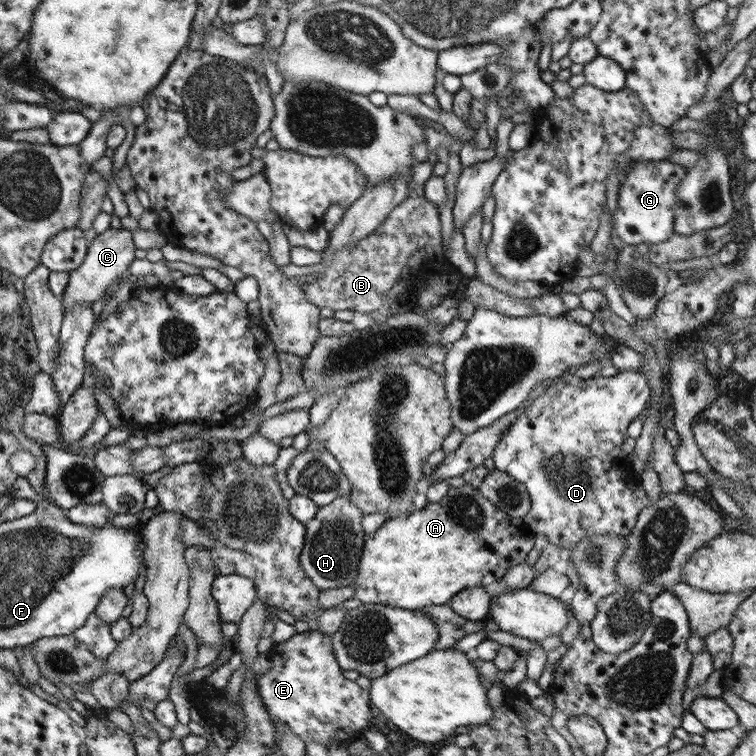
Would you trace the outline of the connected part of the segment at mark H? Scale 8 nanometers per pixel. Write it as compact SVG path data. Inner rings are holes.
M348 496L335 497L329 504L320 506L315 516L304 525L305 538L299 561L307 578L320 590L349 587L357 574L357 564L367 535L361 529L363 512Z

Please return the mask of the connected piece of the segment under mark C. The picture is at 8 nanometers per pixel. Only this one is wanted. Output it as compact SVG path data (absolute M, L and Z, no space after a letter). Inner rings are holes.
M109 227L102 233L91 238L90 245L86 248L86 253L81 264L69 273L67 288L61 297L61 315L65 316L73 307L79 303L91 305L98 298L103 297L111 291L111 285L121 278L121 275L128 270L128 266L134 259L133 250L135 246L129 230L122 227L114 229Z

